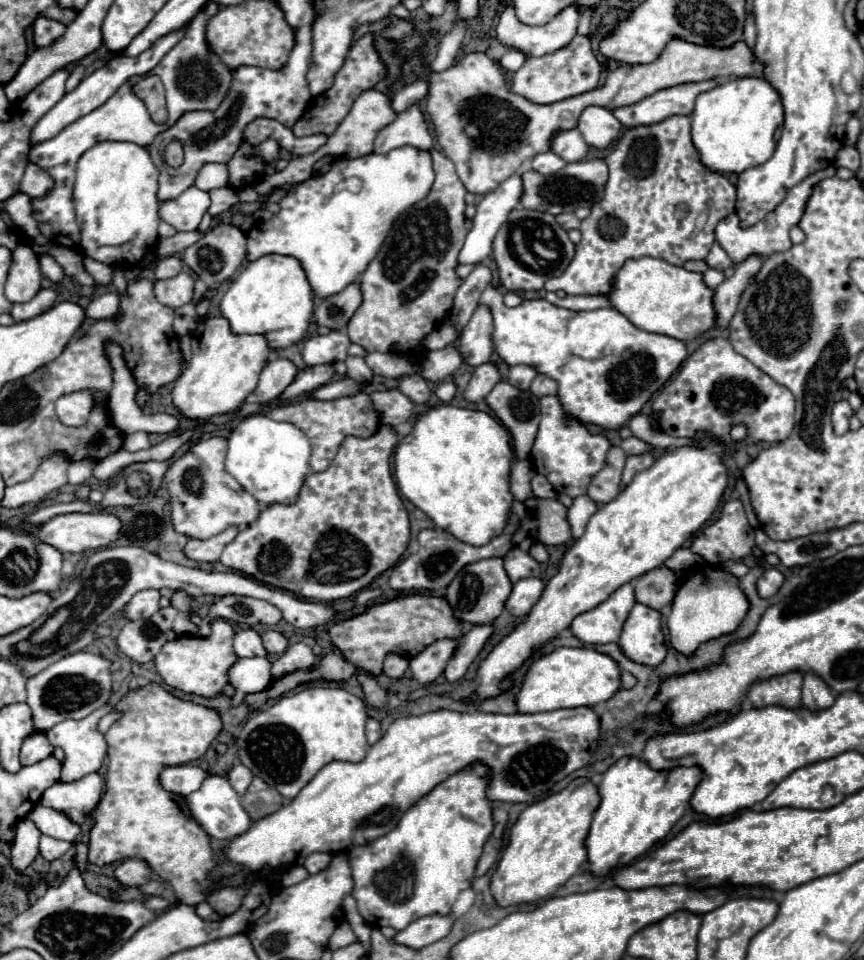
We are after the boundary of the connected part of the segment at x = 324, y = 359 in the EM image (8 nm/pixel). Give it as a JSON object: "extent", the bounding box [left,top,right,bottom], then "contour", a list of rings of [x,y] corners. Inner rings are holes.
{"extent":[302,331,350,365],"contour":[[[332,331],[328,335],[314,335],[306,341],[302,359],[306,365],[344,361],[348,355],[348,347],[350,347],[350,341],[346,333]]]}

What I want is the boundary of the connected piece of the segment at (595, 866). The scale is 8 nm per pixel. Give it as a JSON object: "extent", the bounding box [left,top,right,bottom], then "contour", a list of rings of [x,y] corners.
{"extent":[584,757,702,877],"contour":[[[622,757],[614,763],[598,785],[600,805],[594,811],[590,831],[584,841],[588,871],[604,877],[614,869],[630,865],[660,843],[688,809],[688,801],[700,779],[702,771],[698,767],[654,771],[636,757]]]}

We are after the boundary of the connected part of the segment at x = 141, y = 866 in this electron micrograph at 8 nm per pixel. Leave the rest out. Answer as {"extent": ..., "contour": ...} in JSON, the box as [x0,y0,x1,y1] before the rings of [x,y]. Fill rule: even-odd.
{"extent":[114,859,150,889],"contour":[[[126,859],[122,865],[116,867],[114,877],[126,889],[128,887],[140,887],[140,885],[144,885],[144,883],[150,881],[150,869],[148,869],[146,861]]]}

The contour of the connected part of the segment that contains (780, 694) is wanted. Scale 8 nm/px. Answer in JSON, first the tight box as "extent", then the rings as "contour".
{"extent":[748,673,800,709],"contour":[[[786,673],[780,677],[772,677],[766,681],[758,681],[748,689],[748,699],[754,707],[770,707],[778,705],[784,709],[798,709],[800,703],[800,673]]]}

